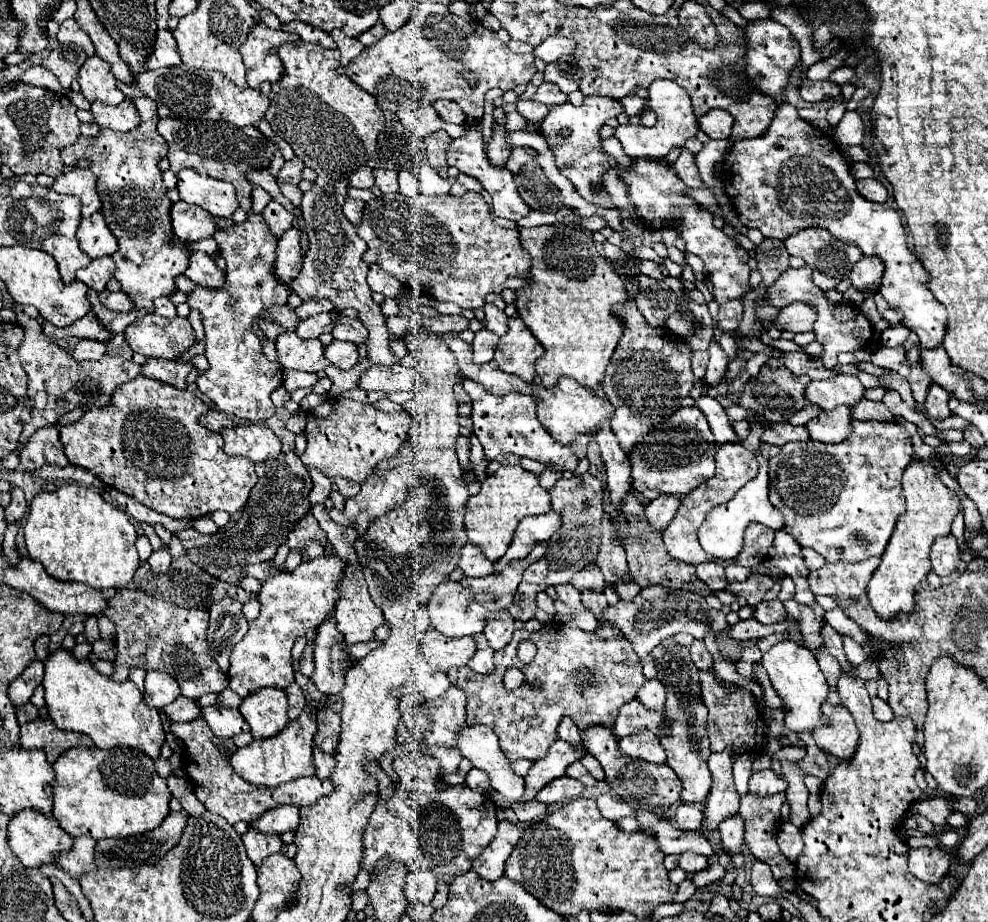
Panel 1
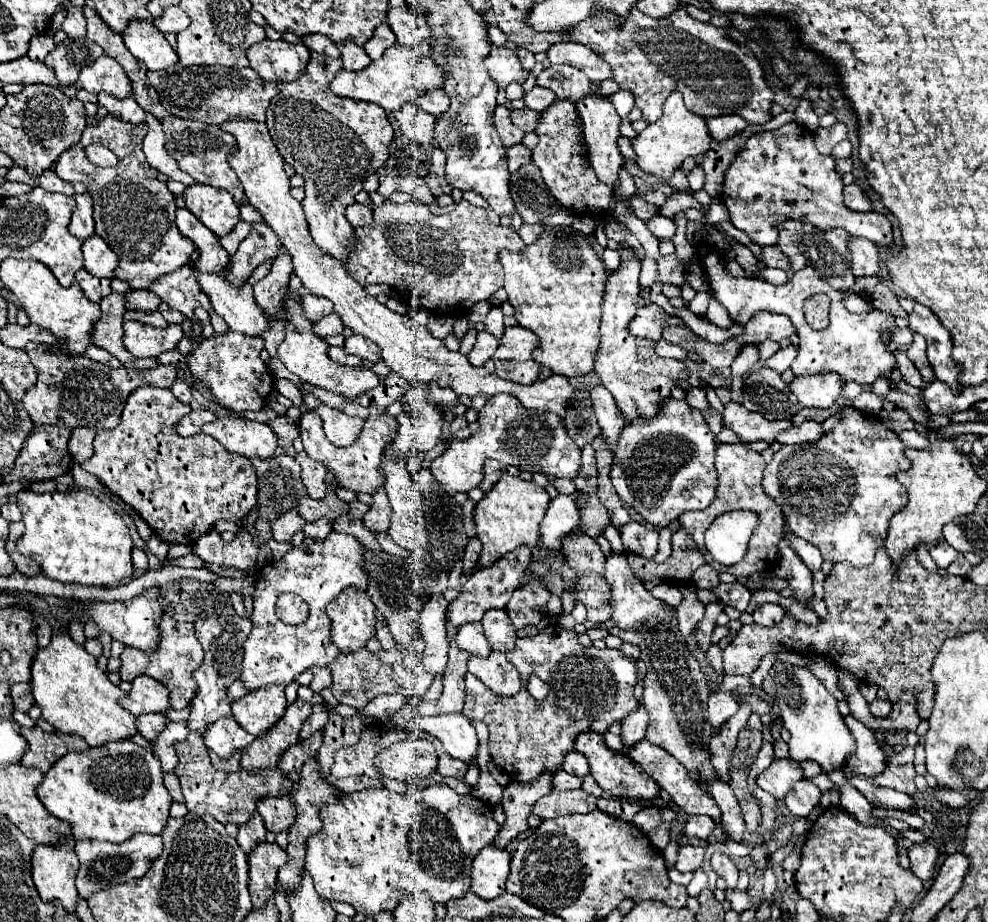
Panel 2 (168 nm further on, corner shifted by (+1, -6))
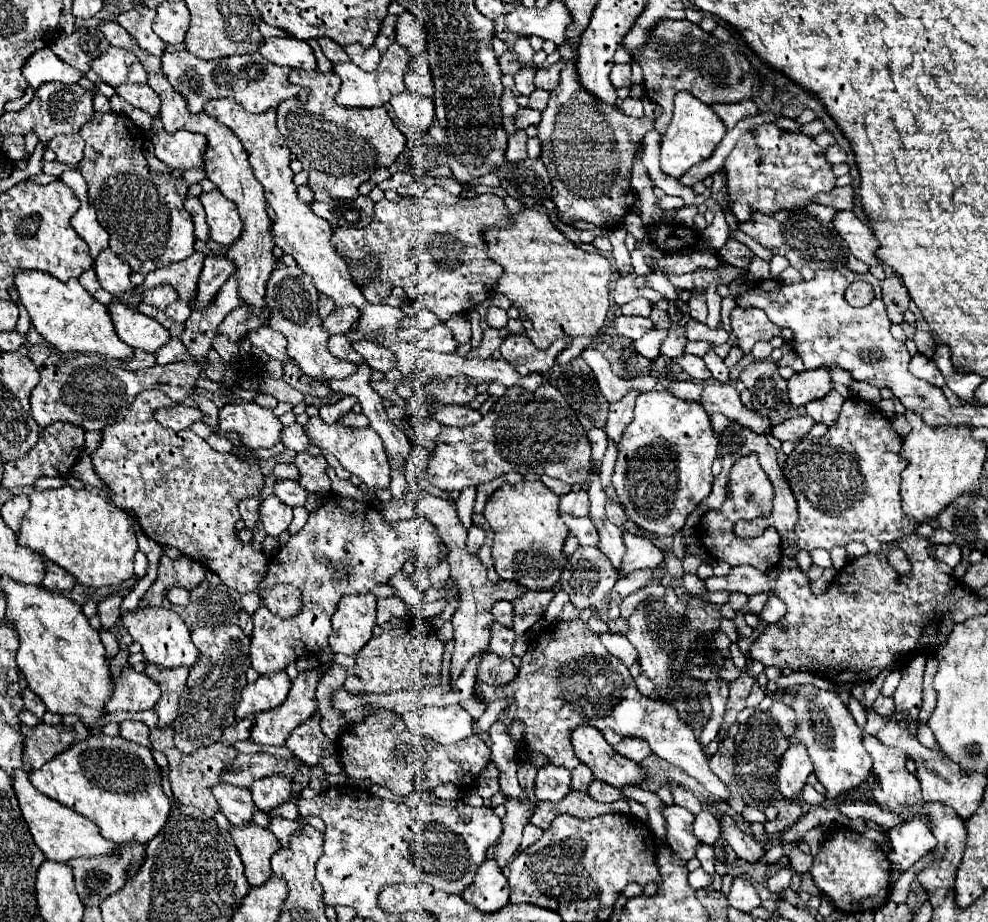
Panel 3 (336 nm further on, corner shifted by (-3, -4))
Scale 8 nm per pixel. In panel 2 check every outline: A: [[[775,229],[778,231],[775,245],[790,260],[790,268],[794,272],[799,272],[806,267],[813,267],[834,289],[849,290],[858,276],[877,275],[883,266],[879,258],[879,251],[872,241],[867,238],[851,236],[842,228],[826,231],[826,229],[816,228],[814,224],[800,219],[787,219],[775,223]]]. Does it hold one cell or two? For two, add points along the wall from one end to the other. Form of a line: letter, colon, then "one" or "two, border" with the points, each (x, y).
A: two, border (849, 235), (846, 245), (850, 255), (850, 269), (857, 276)

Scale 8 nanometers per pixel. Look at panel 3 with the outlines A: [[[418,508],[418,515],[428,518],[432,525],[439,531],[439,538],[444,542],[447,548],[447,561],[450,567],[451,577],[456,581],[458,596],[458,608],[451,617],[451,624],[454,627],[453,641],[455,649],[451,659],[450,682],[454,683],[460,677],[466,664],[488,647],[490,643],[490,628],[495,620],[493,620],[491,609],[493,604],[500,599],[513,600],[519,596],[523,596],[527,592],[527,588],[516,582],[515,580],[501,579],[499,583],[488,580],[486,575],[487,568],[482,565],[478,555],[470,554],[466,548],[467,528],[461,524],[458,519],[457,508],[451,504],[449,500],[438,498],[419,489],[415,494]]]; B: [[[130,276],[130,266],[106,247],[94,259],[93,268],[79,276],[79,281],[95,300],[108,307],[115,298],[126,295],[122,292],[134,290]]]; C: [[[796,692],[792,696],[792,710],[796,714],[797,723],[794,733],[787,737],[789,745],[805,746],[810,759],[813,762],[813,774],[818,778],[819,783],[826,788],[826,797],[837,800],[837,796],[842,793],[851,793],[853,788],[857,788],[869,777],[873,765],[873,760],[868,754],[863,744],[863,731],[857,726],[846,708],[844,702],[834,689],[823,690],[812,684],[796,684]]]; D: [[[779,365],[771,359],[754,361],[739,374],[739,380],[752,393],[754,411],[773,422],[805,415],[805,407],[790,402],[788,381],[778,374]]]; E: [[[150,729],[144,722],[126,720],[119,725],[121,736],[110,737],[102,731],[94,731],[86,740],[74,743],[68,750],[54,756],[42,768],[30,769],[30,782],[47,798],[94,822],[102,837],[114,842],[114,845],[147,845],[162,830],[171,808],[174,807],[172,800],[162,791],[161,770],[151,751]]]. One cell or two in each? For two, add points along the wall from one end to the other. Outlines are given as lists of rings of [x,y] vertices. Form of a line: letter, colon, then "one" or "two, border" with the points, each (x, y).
A: one
B: two, border (92, 269), (95, 271), (101, 286), (114, 298)
C: one
D: one
E: two, border (120, 736), (135, 742), (150, 748)

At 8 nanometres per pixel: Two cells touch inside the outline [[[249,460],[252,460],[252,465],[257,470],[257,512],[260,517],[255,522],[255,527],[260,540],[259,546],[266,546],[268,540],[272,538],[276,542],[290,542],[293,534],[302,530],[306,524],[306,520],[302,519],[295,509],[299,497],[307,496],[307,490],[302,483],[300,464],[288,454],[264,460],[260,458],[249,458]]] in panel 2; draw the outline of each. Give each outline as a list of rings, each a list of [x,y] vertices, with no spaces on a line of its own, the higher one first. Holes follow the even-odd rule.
[[[282,454],[281,456],[270,457],[270,459],[249,458],[249,460],[252,460],[252,465],[257,470],[257,512],[260,517],[255,522],[255,527],[260,540],[259,546],[266,546],[268,540],[272,539],[271,521],[274,521],[279,513],[287,512],[287,509],[295,509],[299,497],[307,496],[307,490],[302,483],[300,464],[293,456]]]
[[[287,509],[287,512],[279,513],[274,521],[271,521],[271,535],[276,542],[290,542],[293,534],[302,530],[306,520],[302,519],[296,509]]]

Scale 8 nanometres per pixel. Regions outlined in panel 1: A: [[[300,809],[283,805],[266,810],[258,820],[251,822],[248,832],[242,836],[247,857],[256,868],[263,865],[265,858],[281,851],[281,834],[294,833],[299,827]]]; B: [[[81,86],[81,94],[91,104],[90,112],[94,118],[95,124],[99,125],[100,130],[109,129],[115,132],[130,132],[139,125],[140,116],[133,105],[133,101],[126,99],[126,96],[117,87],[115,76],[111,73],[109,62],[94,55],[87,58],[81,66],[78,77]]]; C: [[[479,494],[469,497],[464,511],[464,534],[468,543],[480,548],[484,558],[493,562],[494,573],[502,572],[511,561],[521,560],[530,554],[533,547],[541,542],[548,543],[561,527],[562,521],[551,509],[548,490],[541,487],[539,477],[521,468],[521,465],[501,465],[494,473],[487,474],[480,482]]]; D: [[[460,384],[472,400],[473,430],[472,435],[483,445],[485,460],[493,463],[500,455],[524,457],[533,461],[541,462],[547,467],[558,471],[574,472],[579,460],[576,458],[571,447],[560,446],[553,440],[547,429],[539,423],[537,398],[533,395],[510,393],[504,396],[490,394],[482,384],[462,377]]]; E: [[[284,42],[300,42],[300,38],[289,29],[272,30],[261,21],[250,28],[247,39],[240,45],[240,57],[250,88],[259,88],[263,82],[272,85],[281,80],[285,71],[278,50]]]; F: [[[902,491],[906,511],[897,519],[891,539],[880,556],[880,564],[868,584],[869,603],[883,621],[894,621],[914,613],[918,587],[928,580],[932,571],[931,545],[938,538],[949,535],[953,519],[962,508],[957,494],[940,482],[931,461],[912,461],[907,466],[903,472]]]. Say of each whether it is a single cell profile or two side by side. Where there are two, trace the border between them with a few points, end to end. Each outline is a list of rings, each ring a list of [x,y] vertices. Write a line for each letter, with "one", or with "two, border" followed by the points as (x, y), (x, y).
A: two, border (249, 827), (260, 833), (280, 836)
B: two, border (125, 98), (116, 105), (106, 105), (101, 101), (91, 104)
C: two, border (550, 511), (527, 515), (516, 526), (512, 539), (502, 556), (493, 563)
D: one
E: one
F: one

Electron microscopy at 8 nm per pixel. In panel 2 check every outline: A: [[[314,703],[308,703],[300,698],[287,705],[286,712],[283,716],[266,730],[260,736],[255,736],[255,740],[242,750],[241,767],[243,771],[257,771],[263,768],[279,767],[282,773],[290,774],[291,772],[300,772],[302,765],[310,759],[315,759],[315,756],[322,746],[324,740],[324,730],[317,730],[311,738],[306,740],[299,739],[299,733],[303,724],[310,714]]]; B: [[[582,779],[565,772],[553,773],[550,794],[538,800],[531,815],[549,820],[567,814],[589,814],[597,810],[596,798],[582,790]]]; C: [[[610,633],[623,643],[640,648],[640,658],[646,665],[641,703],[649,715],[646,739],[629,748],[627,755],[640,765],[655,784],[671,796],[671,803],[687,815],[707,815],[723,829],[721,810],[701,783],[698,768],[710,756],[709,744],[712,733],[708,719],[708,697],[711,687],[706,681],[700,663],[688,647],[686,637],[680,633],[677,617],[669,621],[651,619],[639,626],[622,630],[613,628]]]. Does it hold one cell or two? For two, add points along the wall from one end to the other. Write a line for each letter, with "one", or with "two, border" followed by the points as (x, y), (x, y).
A: two, border (301, 740), (291, 745), (278, 758), (277, 766)
B: two, border (580, 788), (565, 790), (551, 791)
C: two, border (646, 739), (673, 755), (691, 776), (700, 781)

